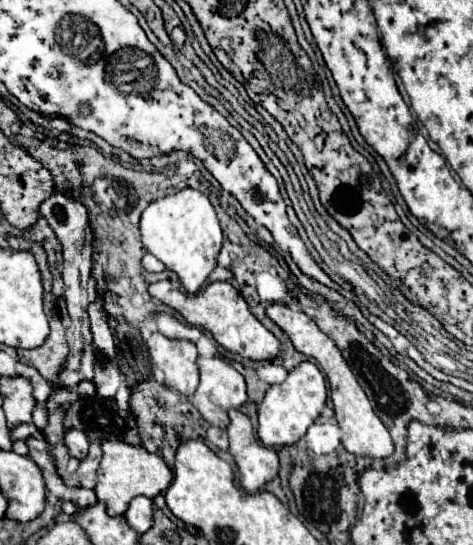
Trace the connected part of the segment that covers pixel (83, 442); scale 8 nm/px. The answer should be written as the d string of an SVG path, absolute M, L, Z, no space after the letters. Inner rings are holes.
M66 431L64 445L68 447L70 455L76 459L84 459L88 455L88 437L84 431Z

